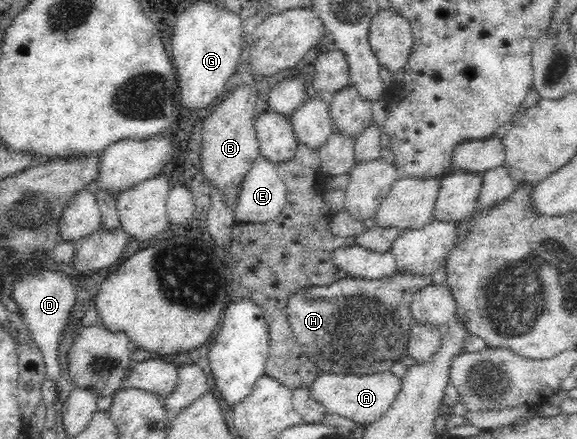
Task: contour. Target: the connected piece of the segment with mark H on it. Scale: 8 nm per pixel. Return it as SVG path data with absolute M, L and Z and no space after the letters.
M397 271L382 279L348 276L328 286L311 286L296 290L289 299L288 320L296 341L302 345L304 354L319 367L320 371L357 376L388 371L392 363L396 363L407 353L410 327L414 322L410 309L412 299L420 289L430 285L430 276L416 276L409 272Z

